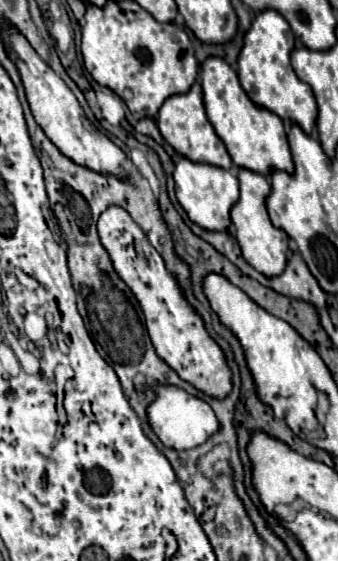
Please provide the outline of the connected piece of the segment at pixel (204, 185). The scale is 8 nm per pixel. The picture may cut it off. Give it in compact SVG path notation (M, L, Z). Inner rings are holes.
M182 158L174 170L174 182L176 198L194 224L212 232L224 232L230 228L230 210L240 198L238 178L234 176L234 172L210 164L196 164Z

